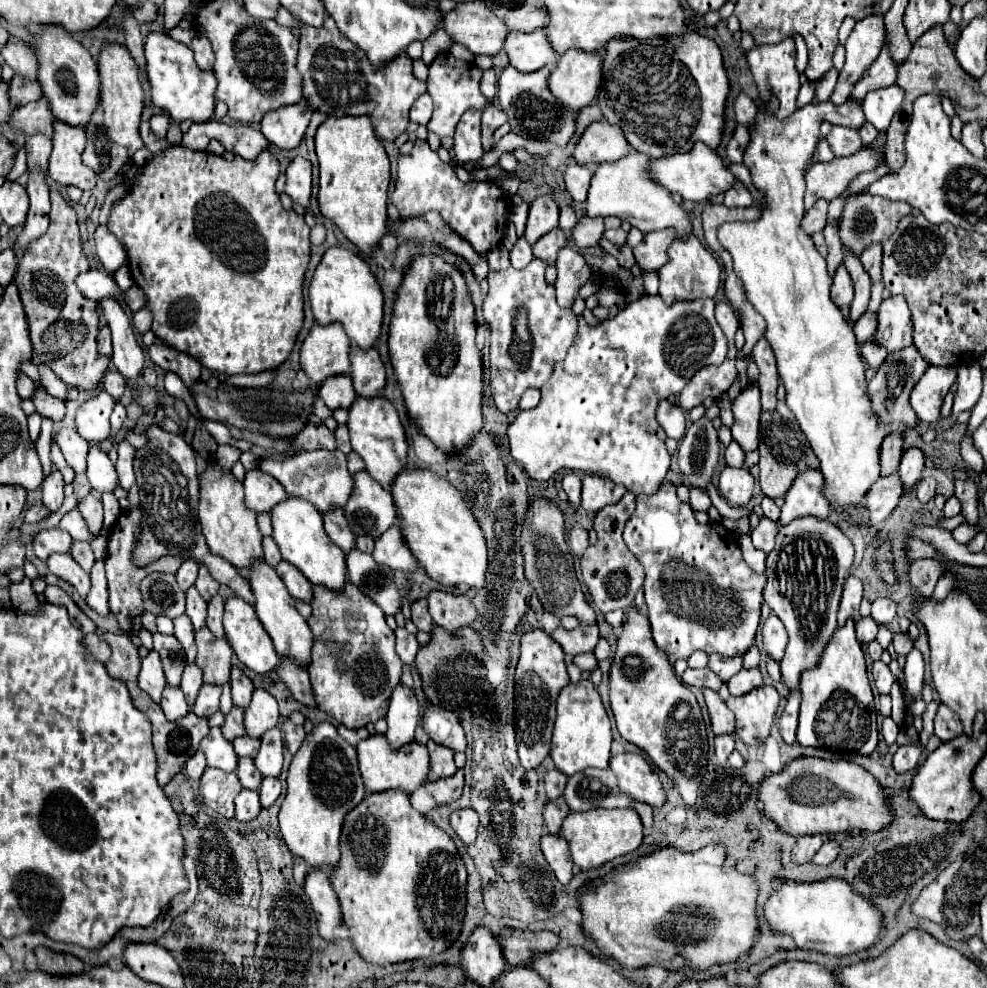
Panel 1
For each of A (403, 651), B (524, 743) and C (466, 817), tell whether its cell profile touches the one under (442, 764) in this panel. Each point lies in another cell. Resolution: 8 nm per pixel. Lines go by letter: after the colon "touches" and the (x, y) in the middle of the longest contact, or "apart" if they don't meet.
A: apart
B: apart
C: apart

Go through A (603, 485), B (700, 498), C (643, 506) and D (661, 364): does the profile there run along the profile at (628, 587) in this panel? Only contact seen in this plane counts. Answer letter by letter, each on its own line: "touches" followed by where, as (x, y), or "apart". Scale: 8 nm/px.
A: touches (612, 503)
B: apart
C: touches (627, 546)
D: touches (632, 493)

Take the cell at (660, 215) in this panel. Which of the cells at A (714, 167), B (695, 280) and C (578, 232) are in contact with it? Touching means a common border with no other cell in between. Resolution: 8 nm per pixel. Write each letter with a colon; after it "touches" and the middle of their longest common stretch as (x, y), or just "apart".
A: touches (655, 182)
B: touches (685, 238)
C: touches (595, 216)

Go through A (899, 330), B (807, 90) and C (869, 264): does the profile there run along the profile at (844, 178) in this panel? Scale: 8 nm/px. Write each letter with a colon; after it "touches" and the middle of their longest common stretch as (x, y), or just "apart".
A: apart
B: apart
C: apart

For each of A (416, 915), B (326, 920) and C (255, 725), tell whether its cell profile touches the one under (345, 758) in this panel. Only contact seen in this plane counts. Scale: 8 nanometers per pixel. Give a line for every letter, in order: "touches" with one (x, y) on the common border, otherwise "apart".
A: touches (341, 828)
B: touches (321, 869)
C: apart

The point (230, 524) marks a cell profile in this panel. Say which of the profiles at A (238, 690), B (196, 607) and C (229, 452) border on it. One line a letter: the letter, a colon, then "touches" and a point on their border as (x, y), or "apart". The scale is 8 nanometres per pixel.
A: apart
B: apart
C: touches (221, 465)

